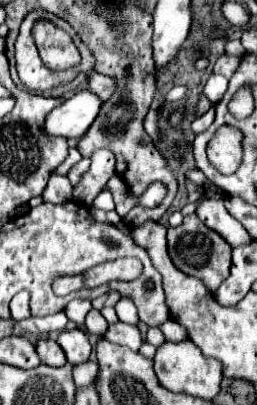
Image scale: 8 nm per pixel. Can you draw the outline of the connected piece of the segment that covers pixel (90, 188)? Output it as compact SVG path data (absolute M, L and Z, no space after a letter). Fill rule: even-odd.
M106 148L96 150L91 159L89 170L83 176L83 182L73 190L73 200L91 206L97 194L101 192L108 180L115 175L115 156Z

